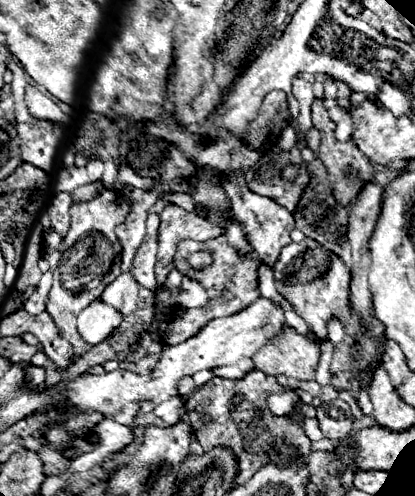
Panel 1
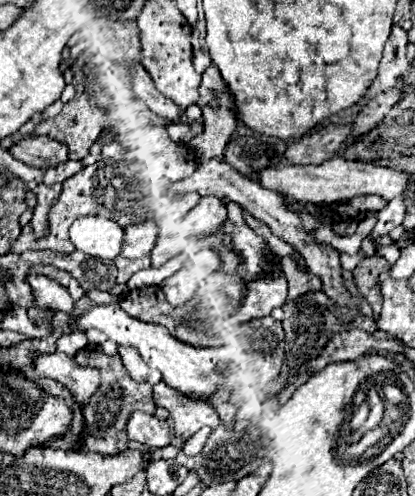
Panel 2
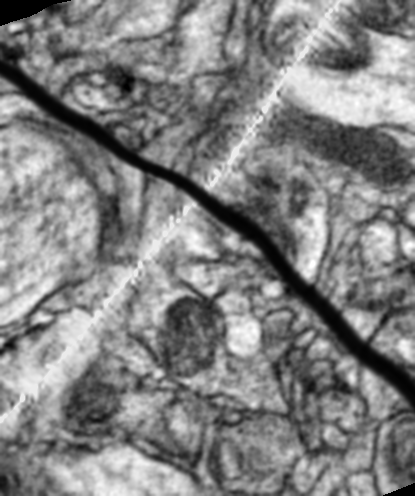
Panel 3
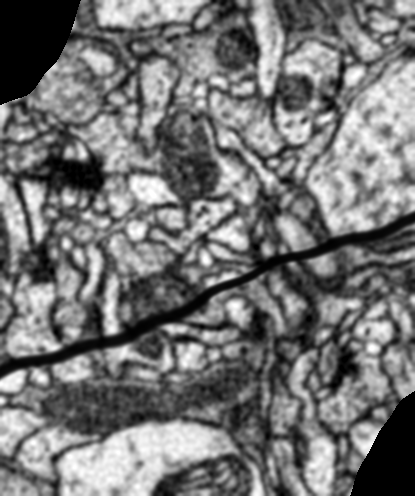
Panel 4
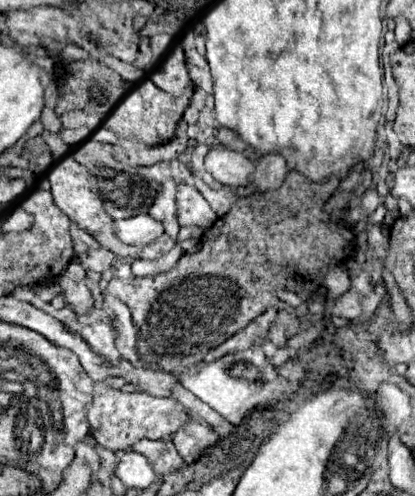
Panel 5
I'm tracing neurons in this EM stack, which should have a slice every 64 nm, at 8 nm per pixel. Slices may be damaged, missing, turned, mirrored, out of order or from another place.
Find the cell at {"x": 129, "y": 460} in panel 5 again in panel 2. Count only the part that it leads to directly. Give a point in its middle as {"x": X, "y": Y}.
{"x": 164, "y": 477}

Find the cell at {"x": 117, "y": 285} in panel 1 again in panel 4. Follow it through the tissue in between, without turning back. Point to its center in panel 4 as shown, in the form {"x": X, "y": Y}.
{"x": 172, "y": 219}

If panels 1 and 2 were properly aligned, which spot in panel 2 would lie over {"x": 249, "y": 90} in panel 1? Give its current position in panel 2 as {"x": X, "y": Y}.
{"x": 358, "y": 176}

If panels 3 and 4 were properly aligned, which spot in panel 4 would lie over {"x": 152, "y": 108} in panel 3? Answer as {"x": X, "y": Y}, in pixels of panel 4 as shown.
{"x": 316, "y": 357}

